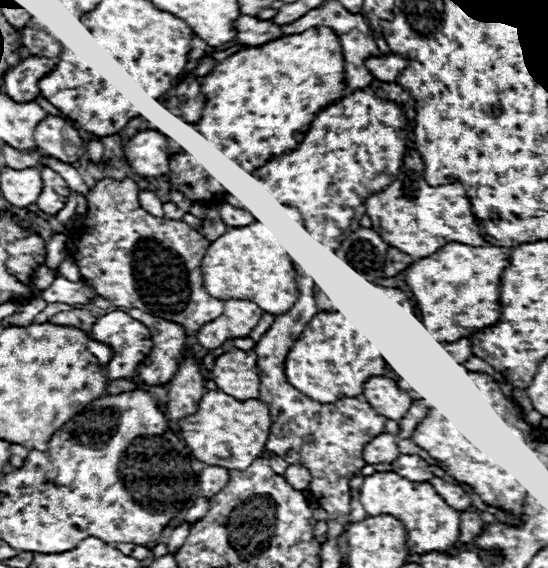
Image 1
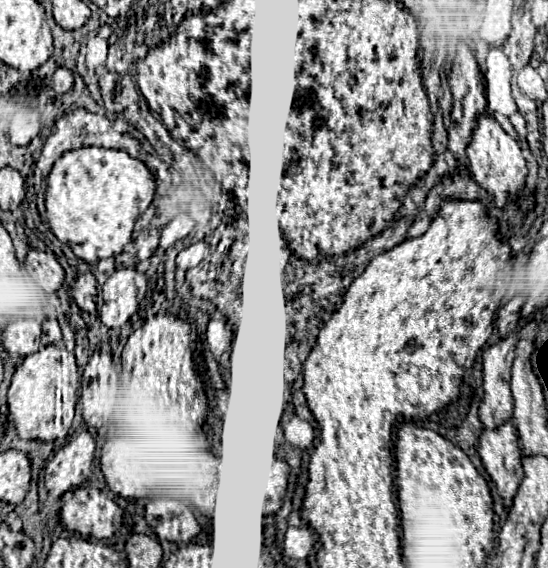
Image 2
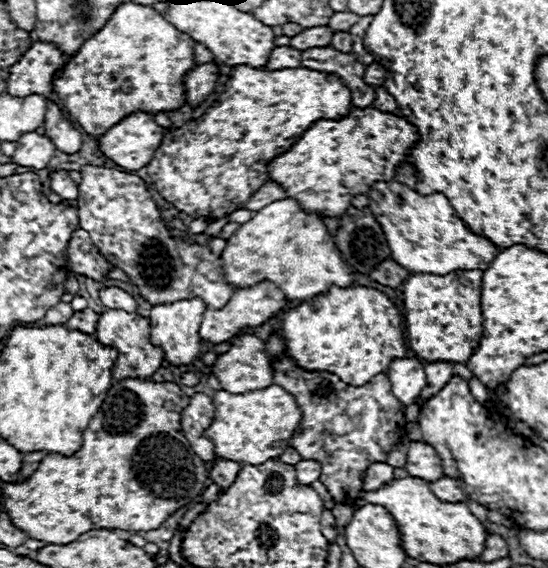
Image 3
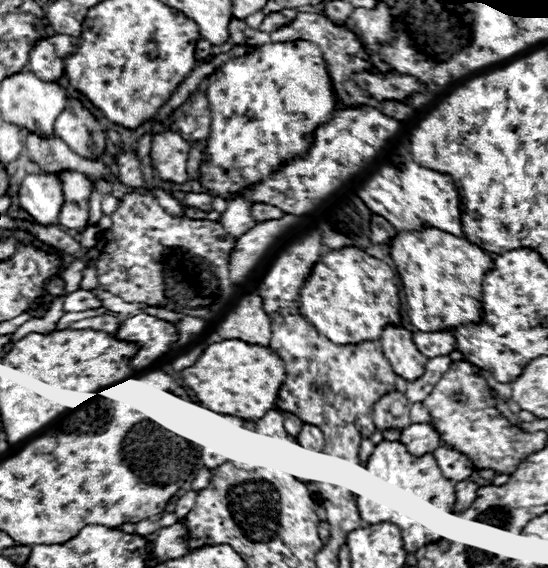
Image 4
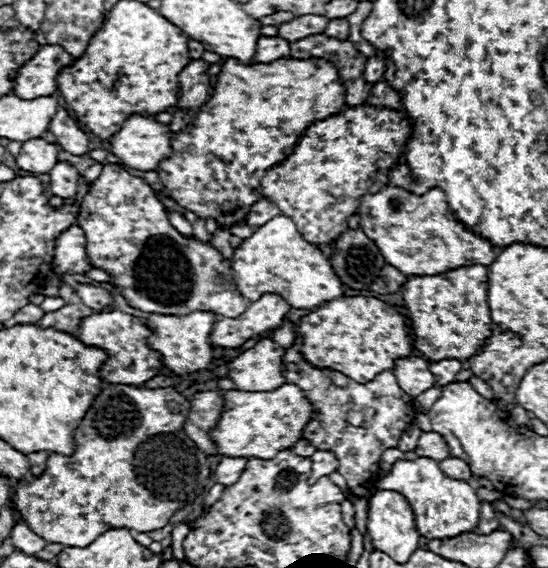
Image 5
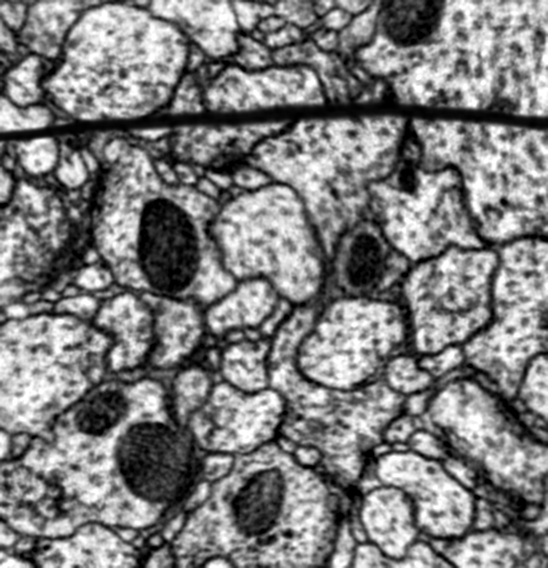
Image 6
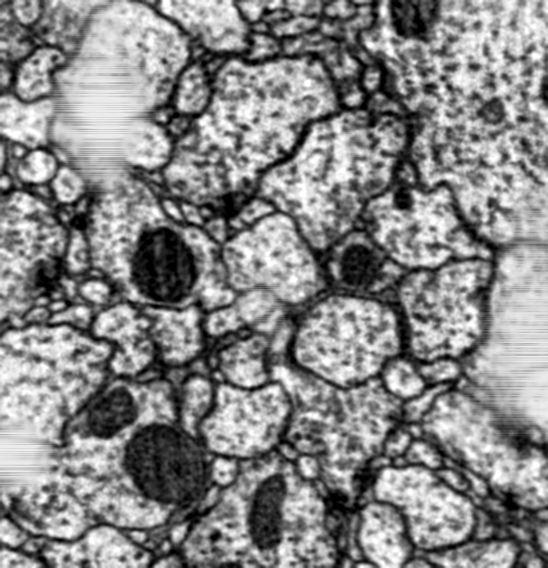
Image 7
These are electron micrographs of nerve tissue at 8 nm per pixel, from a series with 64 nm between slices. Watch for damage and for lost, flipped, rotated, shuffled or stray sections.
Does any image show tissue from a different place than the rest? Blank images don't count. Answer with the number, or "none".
2

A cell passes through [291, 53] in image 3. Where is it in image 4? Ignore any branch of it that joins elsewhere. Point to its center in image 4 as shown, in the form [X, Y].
[239, 34]

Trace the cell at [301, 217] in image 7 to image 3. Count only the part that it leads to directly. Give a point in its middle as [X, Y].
[339, 156]

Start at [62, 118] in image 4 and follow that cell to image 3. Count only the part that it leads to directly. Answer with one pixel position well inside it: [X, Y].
[68, 140]

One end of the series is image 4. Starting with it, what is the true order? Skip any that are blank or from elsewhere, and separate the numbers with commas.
4, 1, 6, 7, 5, 3

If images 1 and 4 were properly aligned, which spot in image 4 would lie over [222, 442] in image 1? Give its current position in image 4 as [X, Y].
[234, 389]

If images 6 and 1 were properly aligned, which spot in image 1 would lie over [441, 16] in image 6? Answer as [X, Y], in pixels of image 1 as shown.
[443, 16]

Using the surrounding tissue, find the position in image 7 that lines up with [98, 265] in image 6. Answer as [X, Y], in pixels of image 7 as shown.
[92, 277]

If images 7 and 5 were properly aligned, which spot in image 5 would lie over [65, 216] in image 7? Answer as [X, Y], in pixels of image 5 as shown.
[59, 209]

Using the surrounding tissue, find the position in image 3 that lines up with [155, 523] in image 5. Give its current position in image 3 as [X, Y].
[150, 524]

